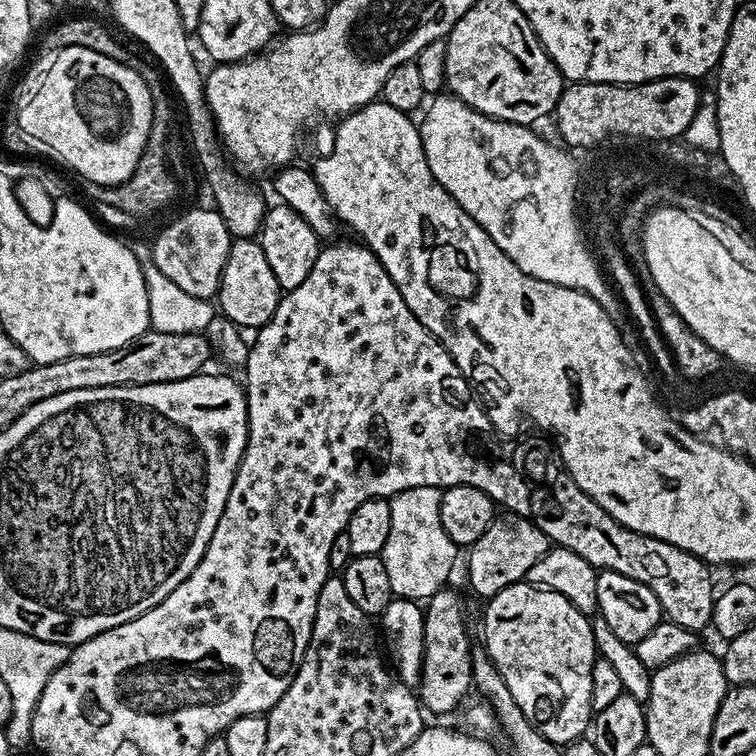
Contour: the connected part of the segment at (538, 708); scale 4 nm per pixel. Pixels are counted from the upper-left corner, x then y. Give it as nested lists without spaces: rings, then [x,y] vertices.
[[[521,582],[506,586],[487,601],[484,608],[484,640],[482,646],[494,662],[498,674],[506,682],[518,710],[550,742],[561,746],[581,739],[589,731],[594,720],[590,706],[590,670],[598,658],[592,621],[584,616],[562,594],[551,592],[549,588],[536,588],[533,584]]]

